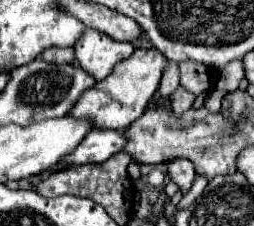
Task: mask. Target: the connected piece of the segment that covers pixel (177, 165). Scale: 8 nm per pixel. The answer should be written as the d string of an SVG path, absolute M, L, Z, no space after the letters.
M173 160L167 164L171 180L179 186L181 194L187 194L195 182L195 168L189 160Z

